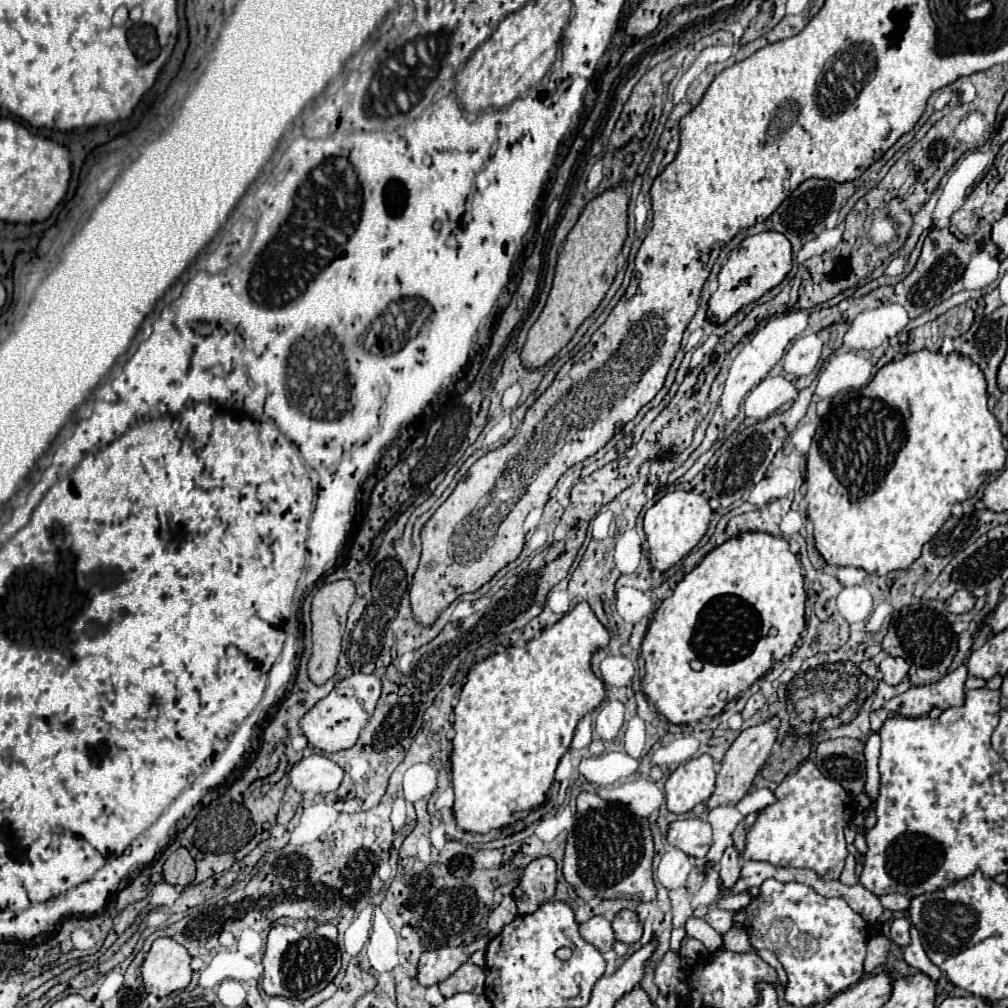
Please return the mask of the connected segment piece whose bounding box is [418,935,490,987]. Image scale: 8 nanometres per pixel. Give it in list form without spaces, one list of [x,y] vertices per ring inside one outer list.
[[[480,937],[470,945],[458,945],[458,947],[442,947],[422,953],[418,963],[418,981],[424,987],[436,985],[446,981],[450,975],[456,973],[460,965],[464,965],[470,955],[478,949],[486,949],[490,943],[490,937]]]

